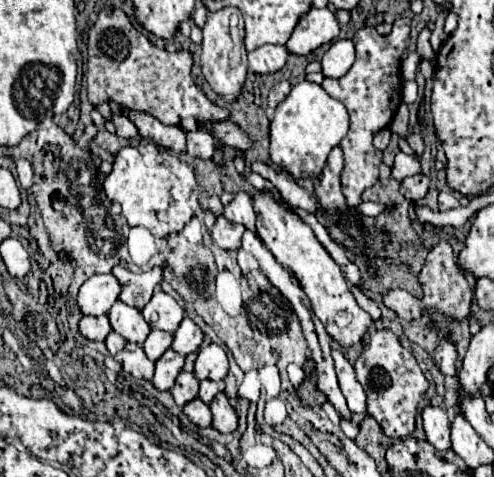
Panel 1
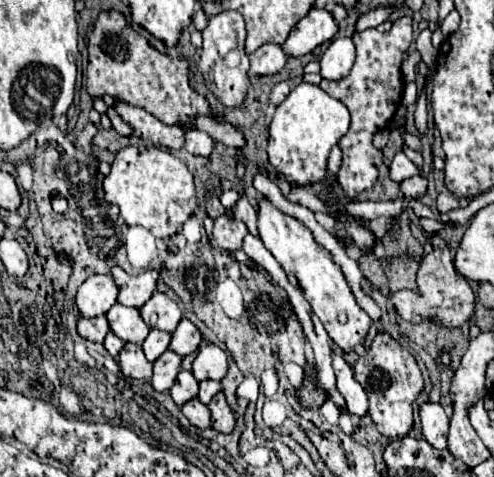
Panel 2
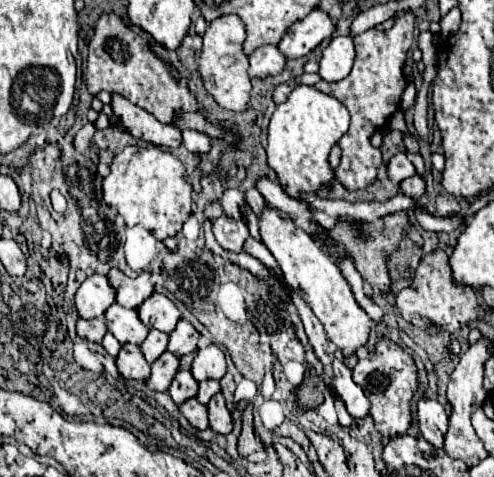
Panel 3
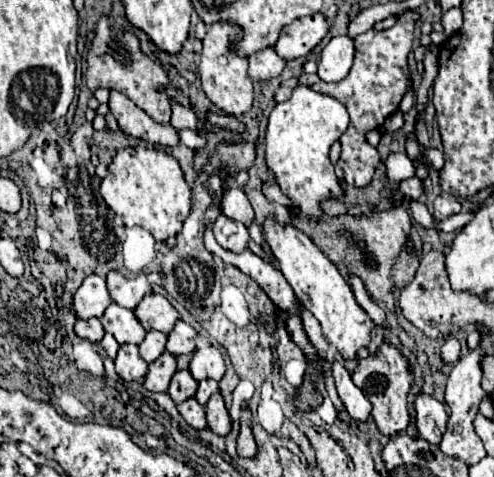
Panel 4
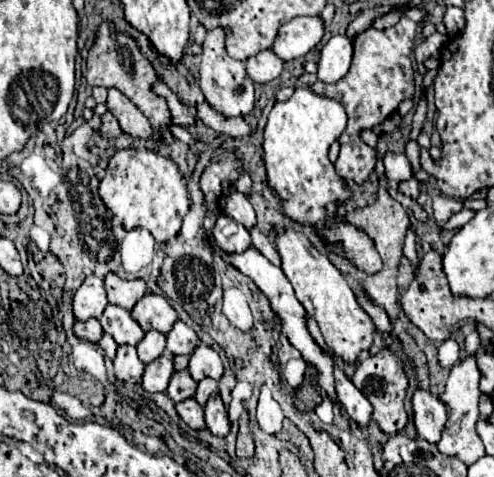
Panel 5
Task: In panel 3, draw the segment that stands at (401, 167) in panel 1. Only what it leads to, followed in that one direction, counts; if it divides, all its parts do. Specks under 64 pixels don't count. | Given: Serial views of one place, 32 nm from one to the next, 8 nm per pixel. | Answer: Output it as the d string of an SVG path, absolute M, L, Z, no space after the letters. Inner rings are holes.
M398 152L388 160L388 178L394 184L400 184L402 180L406 180L406 178L410 178L414 174L416 174L416 168L414 168L414 164L408 160L408 156L404 152Z

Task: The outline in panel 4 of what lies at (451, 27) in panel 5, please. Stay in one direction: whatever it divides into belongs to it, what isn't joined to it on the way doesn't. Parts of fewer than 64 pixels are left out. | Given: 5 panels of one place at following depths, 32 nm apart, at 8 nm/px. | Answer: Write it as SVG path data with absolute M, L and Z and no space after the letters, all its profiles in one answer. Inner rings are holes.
M450 8L448 12L444 12L442 16L442 26L444 26L444 32L446 36L452 36L456 34L460 28L462 28L462 10L460 8Z

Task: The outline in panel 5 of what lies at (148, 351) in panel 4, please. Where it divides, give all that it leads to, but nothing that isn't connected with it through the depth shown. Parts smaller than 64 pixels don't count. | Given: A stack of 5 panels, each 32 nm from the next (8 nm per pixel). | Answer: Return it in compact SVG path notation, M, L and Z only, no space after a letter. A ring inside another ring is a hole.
M150 330L150 332L142 338L142 342L136 346L136 350L138 350L138 358L140 358L144 364L150 364L150 362L156 360L156 358L162 354L162 350L164 350L164 334Z

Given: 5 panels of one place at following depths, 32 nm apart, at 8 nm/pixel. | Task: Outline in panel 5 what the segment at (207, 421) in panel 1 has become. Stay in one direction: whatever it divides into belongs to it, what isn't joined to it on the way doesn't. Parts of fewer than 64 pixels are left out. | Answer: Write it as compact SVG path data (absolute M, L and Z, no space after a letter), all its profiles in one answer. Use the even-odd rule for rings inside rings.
M188 398L176 404L176 412L180 414L180 418L194 430L202 430L206 428L204 424L204 408L200 404L196 404L196 400Z

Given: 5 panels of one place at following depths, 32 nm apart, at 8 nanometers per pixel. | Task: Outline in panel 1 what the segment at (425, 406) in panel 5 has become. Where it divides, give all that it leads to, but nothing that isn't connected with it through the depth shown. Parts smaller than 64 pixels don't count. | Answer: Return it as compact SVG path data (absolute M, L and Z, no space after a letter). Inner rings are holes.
M426 406L422 410L422 424L426 440L436 450L448 450L450 448L450 422L446 418L446 412L438 406Z

